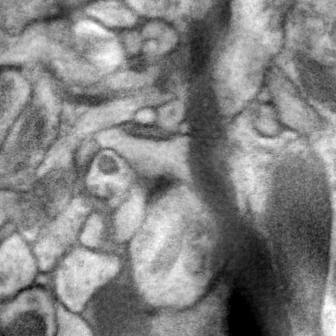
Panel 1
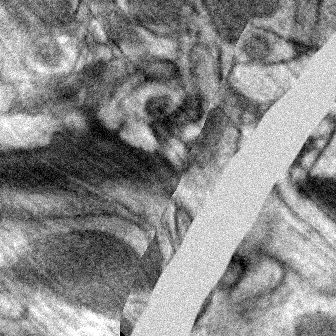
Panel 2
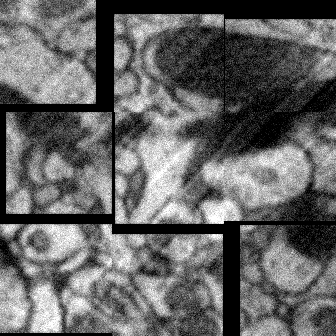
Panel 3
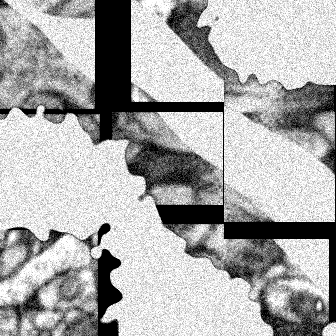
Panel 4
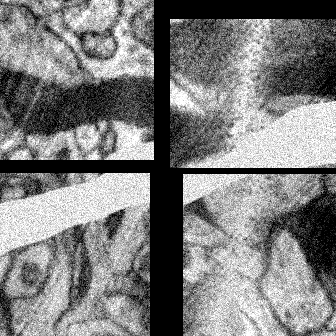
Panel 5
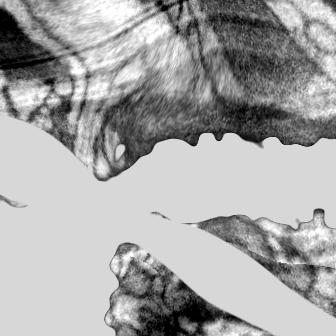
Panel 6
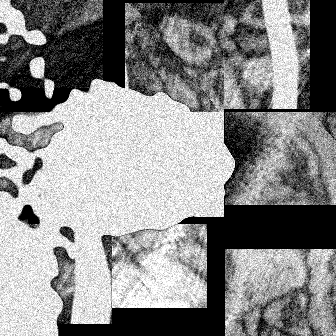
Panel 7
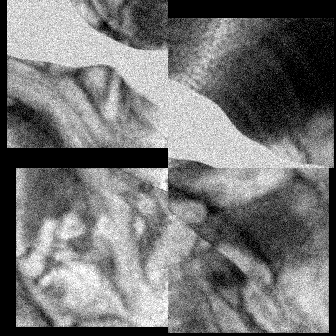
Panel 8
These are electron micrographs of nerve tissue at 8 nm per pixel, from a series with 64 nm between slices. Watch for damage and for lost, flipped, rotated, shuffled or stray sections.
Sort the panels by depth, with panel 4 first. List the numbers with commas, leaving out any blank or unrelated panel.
4, 2, 6, 7, 8, 3, 1, 5

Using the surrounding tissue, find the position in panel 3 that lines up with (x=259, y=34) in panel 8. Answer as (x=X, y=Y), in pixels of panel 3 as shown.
(x=256, y=103)

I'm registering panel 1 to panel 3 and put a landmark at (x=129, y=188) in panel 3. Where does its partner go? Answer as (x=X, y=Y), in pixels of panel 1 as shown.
(x=138, y=125)

